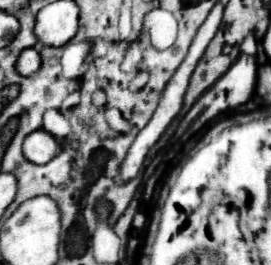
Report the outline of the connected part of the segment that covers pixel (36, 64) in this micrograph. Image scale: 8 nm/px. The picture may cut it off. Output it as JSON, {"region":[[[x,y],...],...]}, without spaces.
{"region":[[[26,48],[26,50],[20,54],[18,62],[16,62],[18,74],[30,76],[30,74],[34,74],[38,68],[40,68],[40,54],[38,54],[38,50],[36,50],[36,48]]]}

